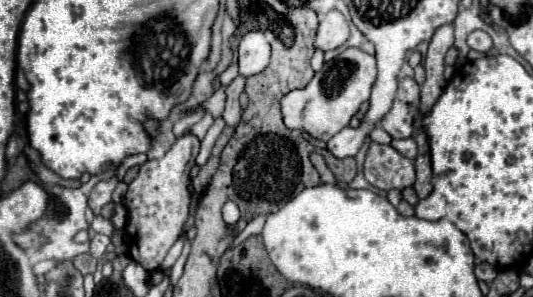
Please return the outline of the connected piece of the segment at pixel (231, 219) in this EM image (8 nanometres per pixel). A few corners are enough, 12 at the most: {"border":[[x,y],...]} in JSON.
{"border":[[226,201],[222,217],[228,227],[240,221],[240,209],[234,201]]}

